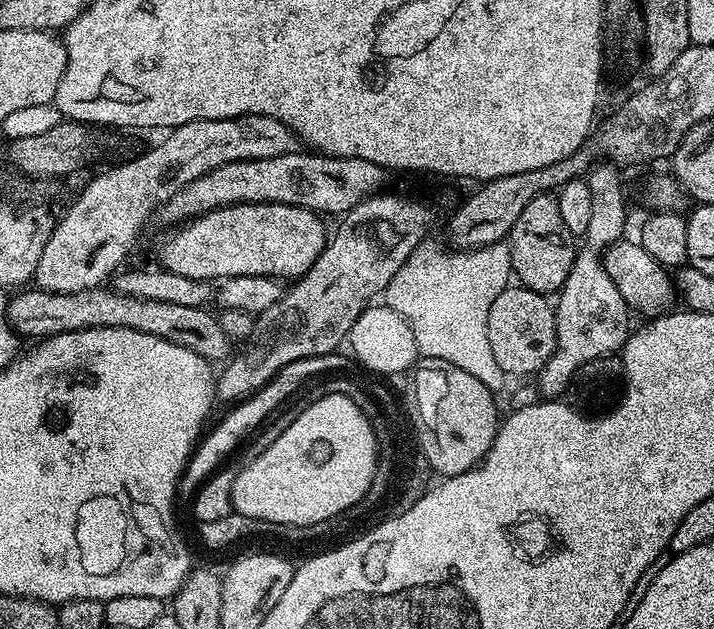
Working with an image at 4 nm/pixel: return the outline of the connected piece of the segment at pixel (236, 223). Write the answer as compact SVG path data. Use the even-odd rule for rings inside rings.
M231 204L225 208L215 208L213 212L202 212L199 216L192 217L191 220L179 225L164 241L160 244L160 260L163 271L182 274L182 278L194 278L195 280L215 281L215 276L227 278L230 276L272 276L275 280L281 282L292 282L301 276L305 276L314 266L316 256L324 249L326 243L326 232L324 236L324 224L317 213L310 211L308 208L299 208L293 204Z

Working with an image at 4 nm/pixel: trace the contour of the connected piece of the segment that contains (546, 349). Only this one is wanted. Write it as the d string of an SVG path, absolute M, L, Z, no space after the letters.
M523 286L504 288L502 294L494 298L494 306L490 306L488 337L494 362L498 362L509 377L539 373L556 349L556 314L549 297Z

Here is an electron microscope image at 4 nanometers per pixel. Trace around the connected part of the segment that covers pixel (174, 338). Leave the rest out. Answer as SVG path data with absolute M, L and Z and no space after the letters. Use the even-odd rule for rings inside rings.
M108 286L91 288L85 292L24 291L28 290L17 291L20 293L17 296L13 295L8 301L8 325L21 338L27 338L27 336L47 338L63 332L80 332L83 328L129 328L130 330L138 330L142 334L154 334L154 338L162 338L166 342L174 342L178 346L186 346L186 350L194 350L194 354L198 354L203 360L209 362L227 361L234 352L234 349L232 349L234 348L233 340L222 330L219 319L208 313L207 307L178 306L176 302L130 298Z

